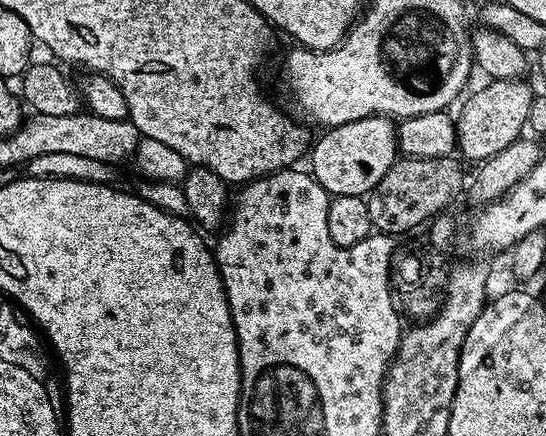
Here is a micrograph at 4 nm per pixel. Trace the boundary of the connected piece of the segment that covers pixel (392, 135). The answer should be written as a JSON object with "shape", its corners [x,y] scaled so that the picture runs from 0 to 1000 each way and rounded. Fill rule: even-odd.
{"shape":[[[672,266],[648,280],[634,280],[617,294],[603,294],[592,305],[586,323],[568,339],[571,358],[570,401],[610,452],[623,447],[652,447],[672,452],[692,417],[700,417],[700,399],[714,390],[718,374],[729,365],[725,335],[725,284],[707,266]]]}

